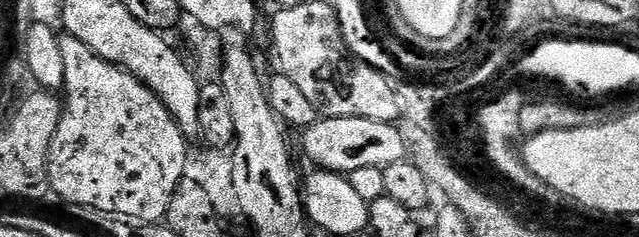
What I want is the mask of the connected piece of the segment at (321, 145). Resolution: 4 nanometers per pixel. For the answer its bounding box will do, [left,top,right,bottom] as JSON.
[304,117,407,175]

